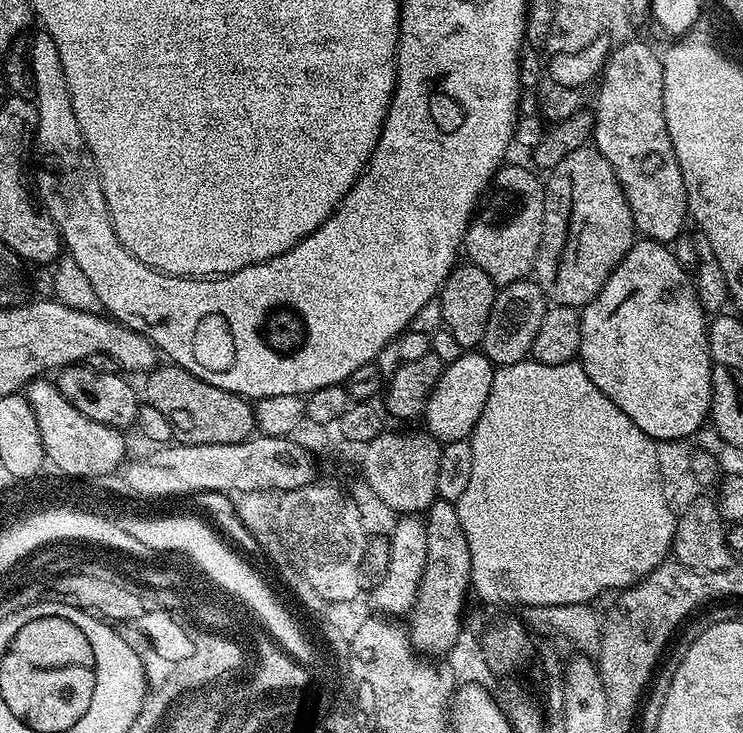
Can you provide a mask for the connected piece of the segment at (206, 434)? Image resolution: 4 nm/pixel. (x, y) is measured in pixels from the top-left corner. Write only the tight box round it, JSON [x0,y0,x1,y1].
[145,362,257,444]

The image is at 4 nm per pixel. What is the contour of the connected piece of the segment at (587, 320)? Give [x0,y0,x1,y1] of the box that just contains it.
[578,238,712,442]

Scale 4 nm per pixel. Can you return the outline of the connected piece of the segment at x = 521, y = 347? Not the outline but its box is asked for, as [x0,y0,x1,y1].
[482,278,546,366]

